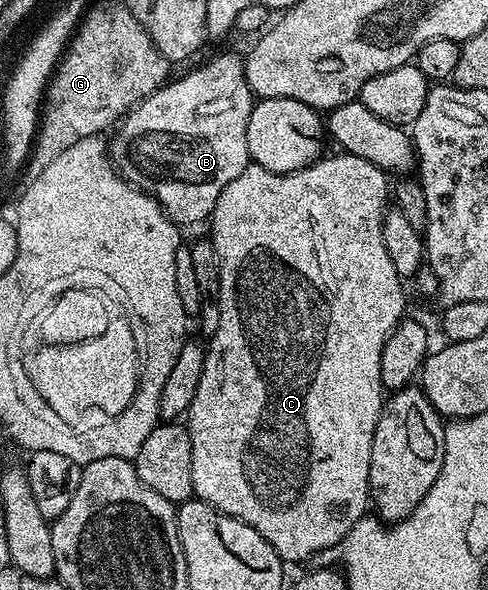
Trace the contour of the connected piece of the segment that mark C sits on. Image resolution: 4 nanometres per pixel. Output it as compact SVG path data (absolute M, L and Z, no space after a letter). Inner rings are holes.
M335 153L321 156L306 168L289 174L275 174L249 164L242 173L234 176L234 180L230 180L230 184L226 184L226 188L222 188L222 196L218 196L210 215L210 237L220 269L218 328L207 343L202 380L198 380L194 404L190 404L186 415L192 445L195 497L218 512L254 528L254 532L270 543L276 555L288 564L307 563L318 552L338 545L342 536L346 536L346 532L350 532L350 528L365 517L367 510L364 509L369 509L370 448L374 444L374 428L378 424L380 407L386 401L380 385L382 348L390 332L406 314L405 283L400 274L394 272L394 264L386 253L386 244L382 244L382 220L384 211L390 206L389 175L370 164L370 160L362 160L362 156Z

